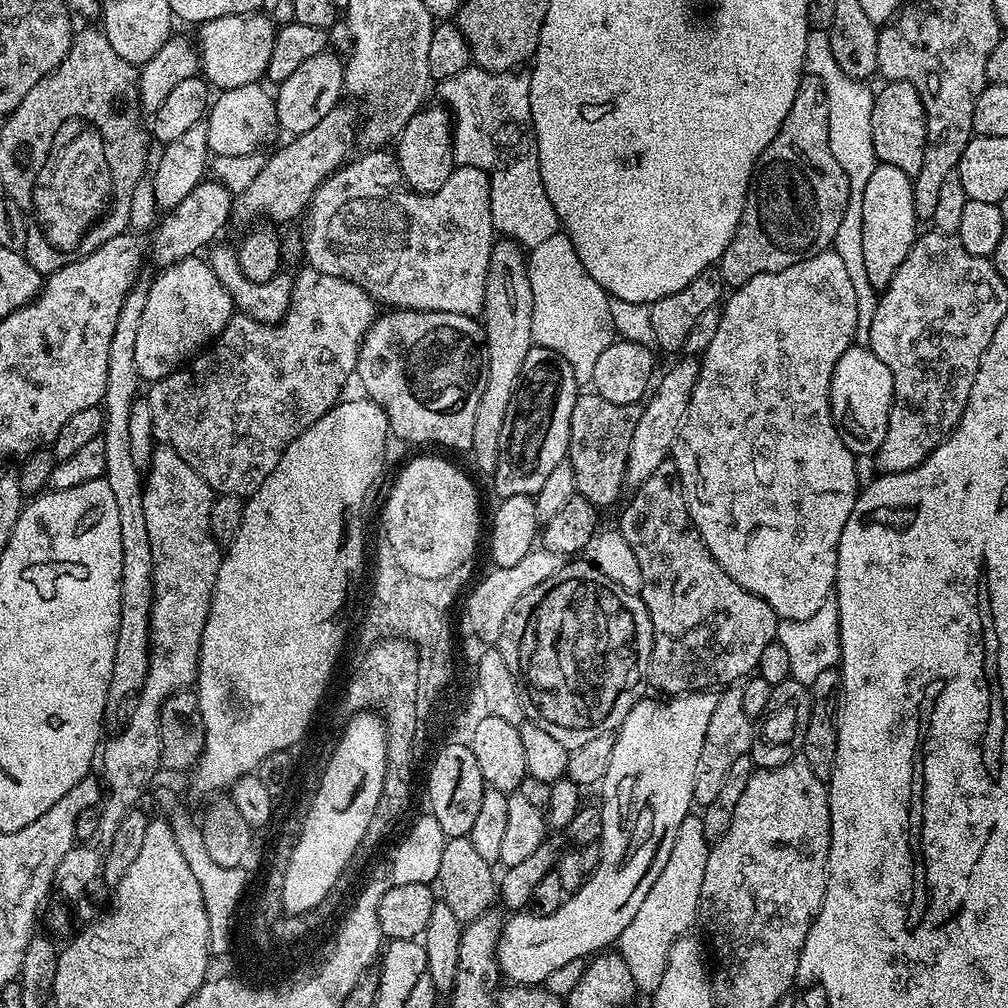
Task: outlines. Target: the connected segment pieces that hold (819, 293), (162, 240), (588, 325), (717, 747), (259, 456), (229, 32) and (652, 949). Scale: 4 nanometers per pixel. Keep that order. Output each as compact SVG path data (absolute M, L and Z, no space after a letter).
M834 250L806 258L794 266L786 266L786 270L781 272L758 274L741 288L731 289L720 308L720 321L714 339L699 359L700 373L688 403L688 417L684 419L684 425L672 447L670 459L676 463L676 477L684 491L684 501L692 524L700 531L702 542L706 542L718 566L722 566L722 570L726 570L726 574L730 574L738 586L762 598L781 620L810 618L833 595L842 526L846 526L846 518L850 518L850 510L854 510L854 502L862 488L859 474L856 473L856 456L838 434L830 410L830 382L834 366L838 366L838 358L842 358L842 354L853 347L857 339L857 322L858 302L854 294L854 282L850 282L850 274L846 274L846 266Z
M205 178L200 181L178 206L167 209L163 218L155 225L152 236L152 260L159 266L176 264L188 256L195 256L205 246L211 245L216 236L231 221L234 216L234 193L215 178Z
M567 233L555 234L532 248L527 257L531 294L534 295L533 343L560 354L574 370L577 385L589 385L599 355L616 338L610 318L611 297L587 273Z
M728 686L718 695L718 706L714 706L714 715L710 717L710 726L706 726L706 738L702 742L702 754L698 754L698 767L694 770L693 801L703 806L712 804L714 798L726 782L726 774L730 774L730 766L734 766L737 758L749 755L752 751L752 733L754 721L742 710L742 687Z
M307 266L301 268L294 276L292 304L280 323L263 324L249 316L233 315L232 321L195 357L197 360L189 368L177 368L166 378L155 381L146 392L157 441L182 454L206 478L213 493L241 498L256 493L270 470L278 466L286 446L341 399L340 391L356 371L364 335L378 317L376 301L362 286Z
M255 11L247 16L223 16L199 25L200 72L213 89L246 86L247 83L265 79L270 66L270 54L274 51L277 27L267 15L260 15L264 14Z
M688 815L682 826L678 826L678 834L670 850L670 859L666 861L662 874L658 874L658 882L650 886L650 894L646 894L638 914L634 914L630 926L622 930L618 941L618 954L626 962L641 993L651 994L658 990L662 974L666 974L666 962L670 958L674 942L691 929L688 927L692 923L697 923L702 877L706 874L709 847L710 842L704 833L703 815Z

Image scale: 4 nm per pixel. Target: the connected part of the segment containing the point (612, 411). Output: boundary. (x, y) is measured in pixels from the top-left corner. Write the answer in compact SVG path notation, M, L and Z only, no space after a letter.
M595 391L577 395L574 410L570 414L570 438L566 462L574 470L576 491L583 500L603 506L612 504L626 488L626 466L630 454L630 438L634 438L634 426L638 426L640 404L606 402Z

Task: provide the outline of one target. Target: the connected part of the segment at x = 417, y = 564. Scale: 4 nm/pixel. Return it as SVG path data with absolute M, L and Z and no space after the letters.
M436 456L410 461L395 480L380 517L388 524L390 540L400 562L416 576L442 576L475 557L480 534L480 502L473 482L454 464Z

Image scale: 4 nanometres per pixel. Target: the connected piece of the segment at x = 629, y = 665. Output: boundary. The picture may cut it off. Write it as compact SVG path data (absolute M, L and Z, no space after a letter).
M576 562L565 563L564 568L558 570L558 574L534 586L534 590L530 590L513 606L510 614L506 614L506 622L502 626L502 634L498 641L502 658L506 658L506 666L510 666L510 674L514 674L520 687L525 717L531 723L542 726L542 730L547 730L557 742L562 742L562 746L566 746L569 750L578 746L586 746L586 742L591 742L593 738L607 736L619 729L626 714L630 714L632 707L639 700L645 699L644 688L646 689L648 679L648 663L652 657L652 615L640 601L639 595L630 590L622 590L622 586L610 582L610 578L606 578L606 574L602 574L602 570L598 570L591 562L572 563Z

